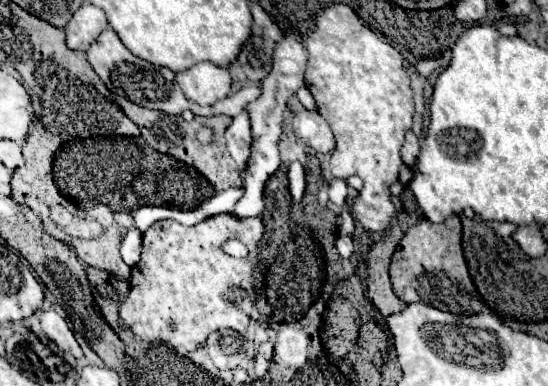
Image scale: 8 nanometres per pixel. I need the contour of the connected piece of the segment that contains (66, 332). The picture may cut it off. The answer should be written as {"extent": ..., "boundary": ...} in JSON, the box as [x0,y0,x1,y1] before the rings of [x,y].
{"extent":[40,309,82,359],"boundary":[[[54,309],[42,311],[40,321],[42,321],[42,331],[46,333],[48,339],[52,339],[62,351],[72,353],[76,359],[82,357],[82,349],[80,349],[80,345],[76,343],[72,329],[68,327],[68,323],[66,323]]]}

